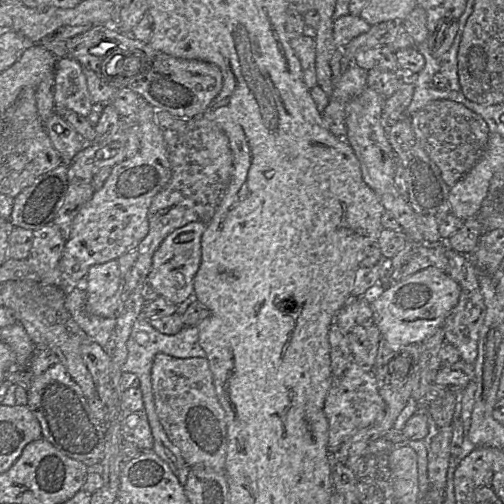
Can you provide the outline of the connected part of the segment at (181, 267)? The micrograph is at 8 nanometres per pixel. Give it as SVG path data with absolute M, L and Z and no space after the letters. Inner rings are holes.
M191 222L168 234L154 252L152 266L147 277L147 285L160 297L181 306L193 299L193 280L201 262L201 236L207 227L206 223ZM192 233L190 241L181 242L180 235Z

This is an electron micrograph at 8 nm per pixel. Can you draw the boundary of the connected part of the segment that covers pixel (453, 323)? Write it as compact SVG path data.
M449 247L446 252L450 261L446 274L459 284L460 295L457 304L449 312L442 324L444 342L450 343L458 349L460 359L466 363L474 364L478 355L479 331L485 317L485 305L479 286L479 269L472 258L456 253Z

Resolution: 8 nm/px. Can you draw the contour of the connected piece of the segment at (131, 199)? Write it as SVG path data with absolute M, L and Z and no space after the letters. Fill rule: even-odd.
M142 100L144 103L137 113L140 126L138 152L112 167L103 186L94 191L91 199L72 221L58 264L58 269L68 284L82 286L91 266L117 260L123 254L137 249L149 230L148 211L152 200L171 178L163 129L155 120L156 110Z

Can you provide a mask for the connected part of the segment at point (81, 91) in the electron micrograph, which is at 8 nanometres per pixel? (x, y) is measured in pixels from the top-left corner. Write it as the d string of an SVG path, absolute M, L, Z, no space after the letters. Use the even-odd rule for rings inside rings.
M67 56L56 62L54 79L54 112L63 116L71 110L88 117L93 102L87 88L82 65Z

